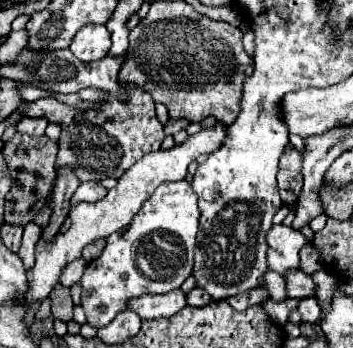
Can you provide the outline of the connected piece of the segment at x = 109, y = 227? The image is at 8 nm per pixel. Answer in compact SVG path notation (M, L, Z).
M216 124L216 128L212 130L202 130L194 136L188 136L188 140L182 146L174 146L170 150L158 150L158 152L150 152L144 158L140 158L132 168L128 168L118 184L108 192L108 196L104 200L100 200L98 204L88 204L88 202L78 202L70 208L70 220L72 226L66 232L60 232L56 236L56 240L52 244L46 242L38 242L36 244L36 264L34 268L28 272L28 304L32 304L34 300L44 300L54 284L60 278L62 268L80 258L82 256L82 248L98 238L108 238L112 232L122 230L124 226L130 224L130 220L134 218L134 214L140 210L140 206L144 204L144 200L148 200L148 196L152 196L154 188L158 188L160 182L168 182L168 180L184 180L186 178L186 168L190 162L194 162L200 154L210 154L214 150L220 148L222 140L226 136L226 126L224 124Z

